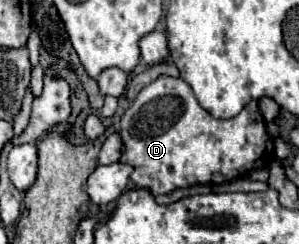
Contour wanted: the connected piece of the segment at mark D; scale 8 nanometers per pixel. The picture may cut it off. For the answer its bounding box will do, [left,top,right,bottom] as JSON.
[118,76,276,196]

